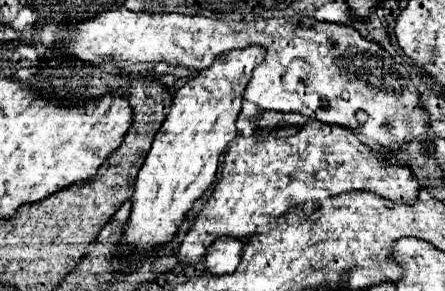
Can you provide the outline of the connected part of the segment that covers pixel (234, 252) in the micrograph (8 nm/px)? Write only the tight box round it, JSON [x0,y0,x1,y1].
[204,237,244,275]

